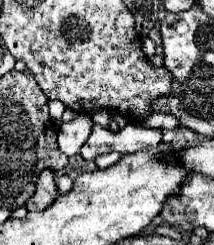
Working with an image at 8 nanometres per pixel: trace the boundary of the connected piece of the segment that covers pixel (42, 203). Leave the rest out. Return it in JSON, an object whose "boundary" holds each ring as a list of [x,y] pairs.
{"boundary":[[[43,170],[39,180],[37,180],[37,190],[35,194],[27,200],[25,208],[27,210],[33,210],[33,212],[39,212],[39,210],[45,210],[49,204],[53,204],[53,200],[57,198],[57,186],[55,186],[55,172],[53,170]]]}

